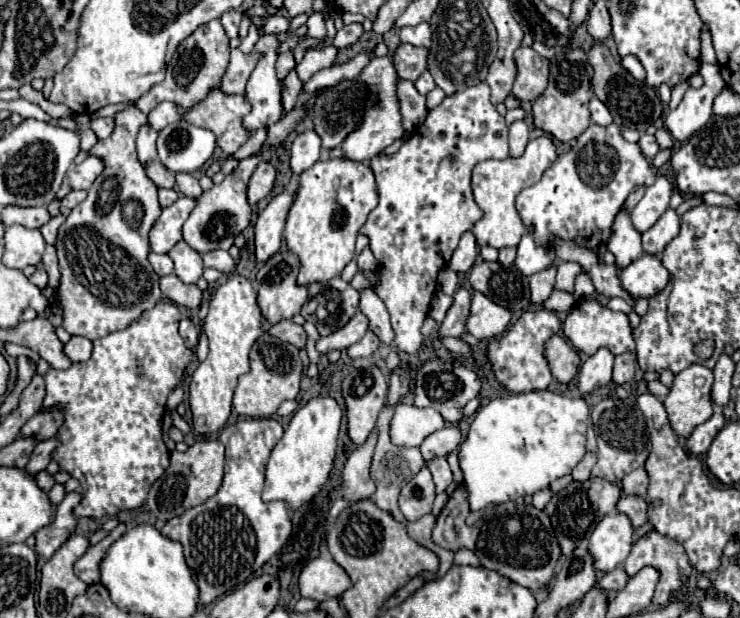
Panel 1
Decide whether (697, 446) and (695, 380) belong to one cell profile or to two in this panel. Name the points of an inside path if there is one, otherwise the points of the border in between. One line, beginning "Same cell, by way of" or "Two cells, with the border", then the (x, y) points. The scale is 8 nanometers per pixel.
Two cells, with the border (683, 441), (688, 439), (698, 425), (710, 419), (714, 414), (715, 406)

